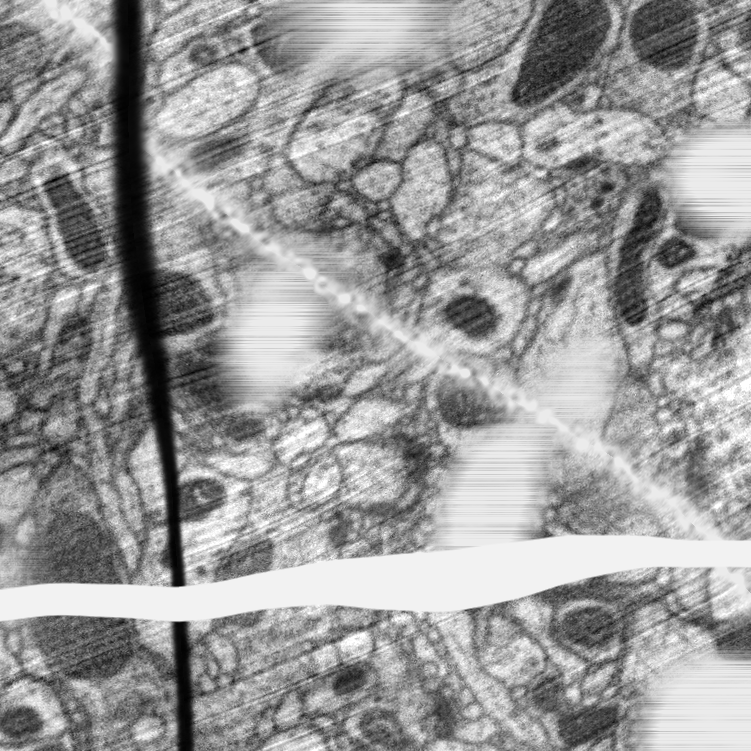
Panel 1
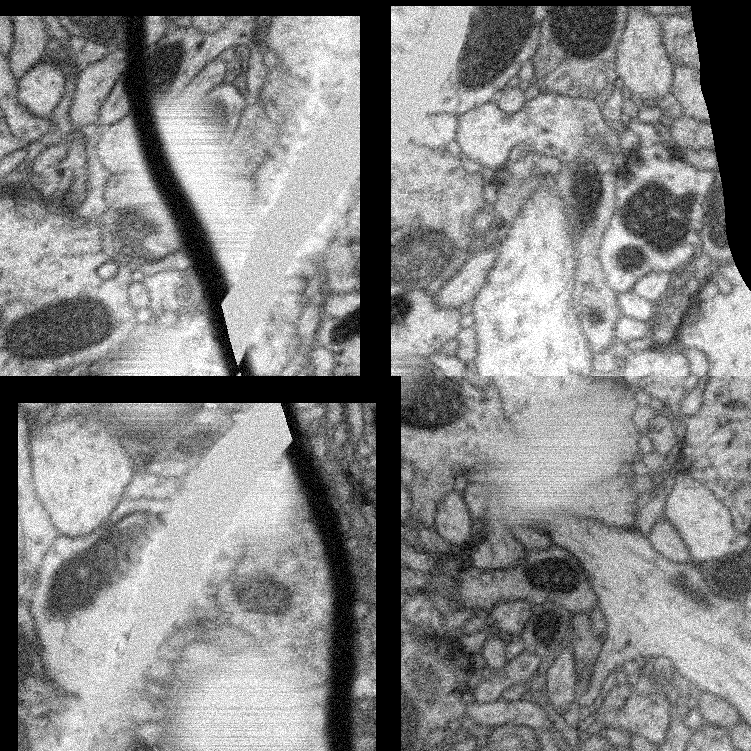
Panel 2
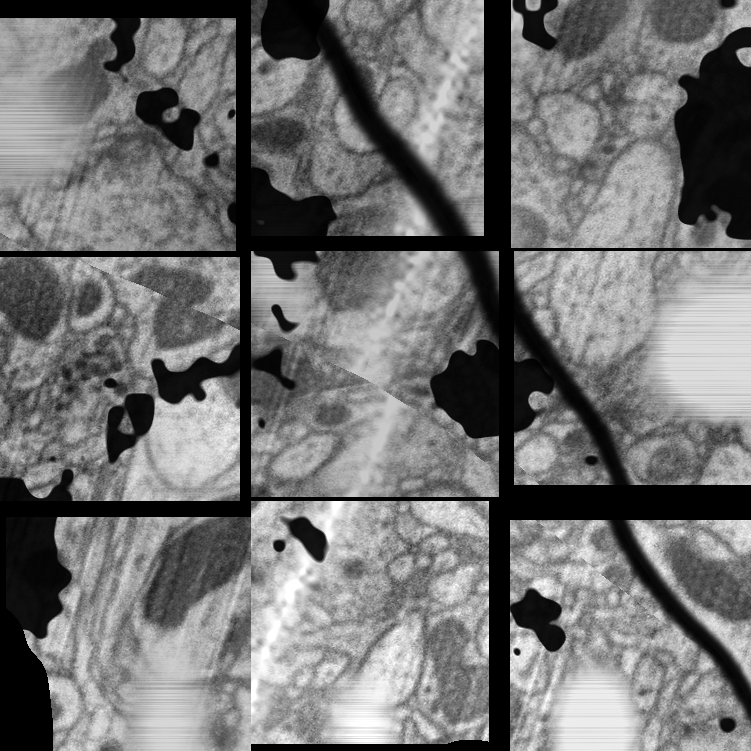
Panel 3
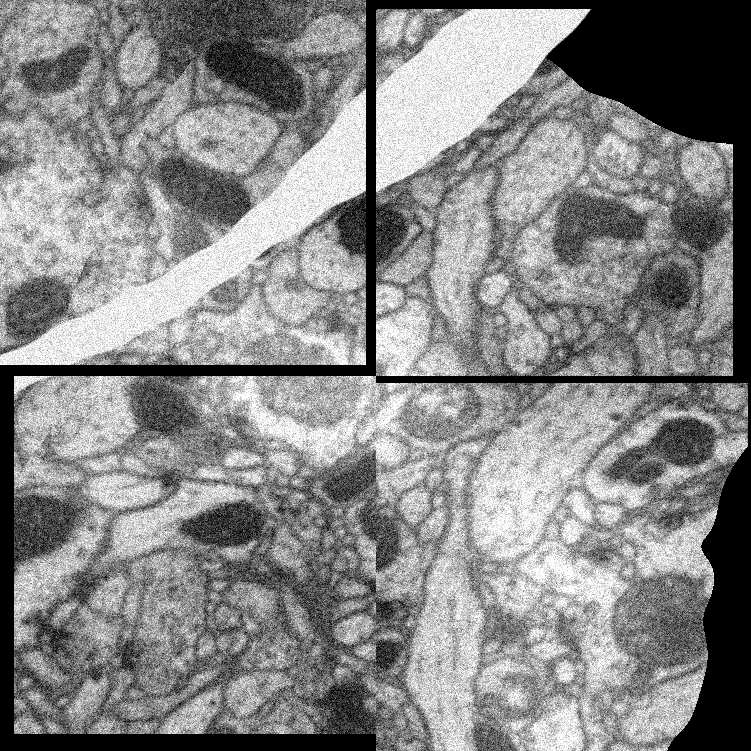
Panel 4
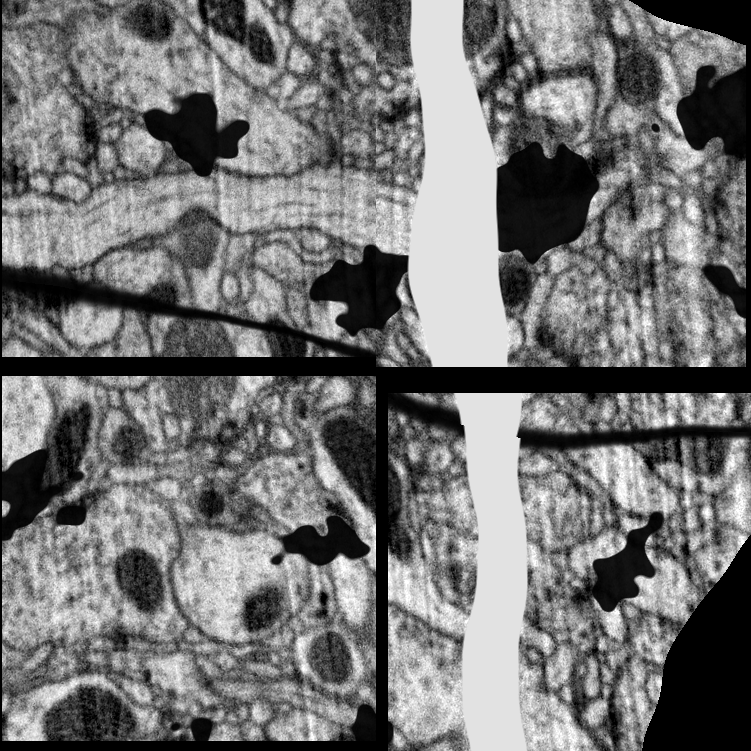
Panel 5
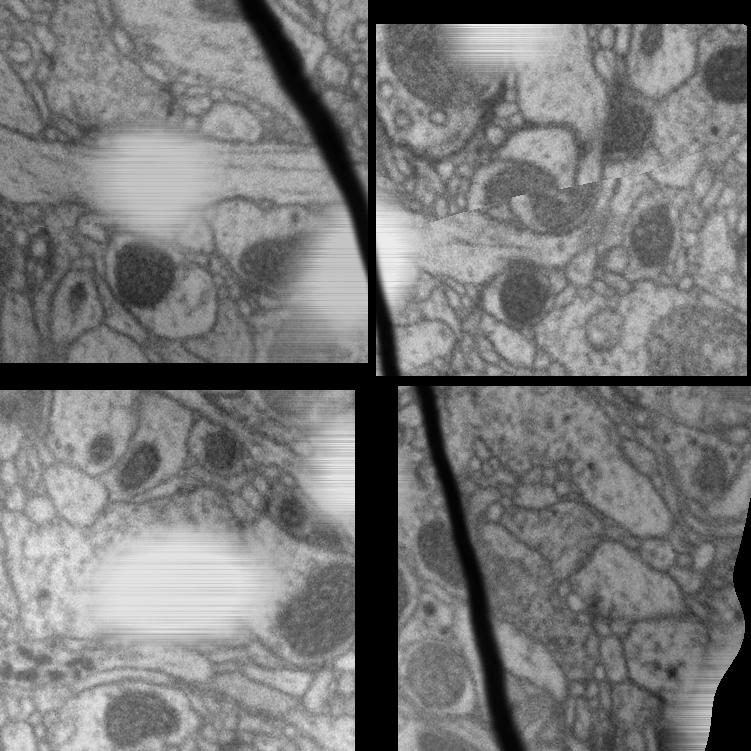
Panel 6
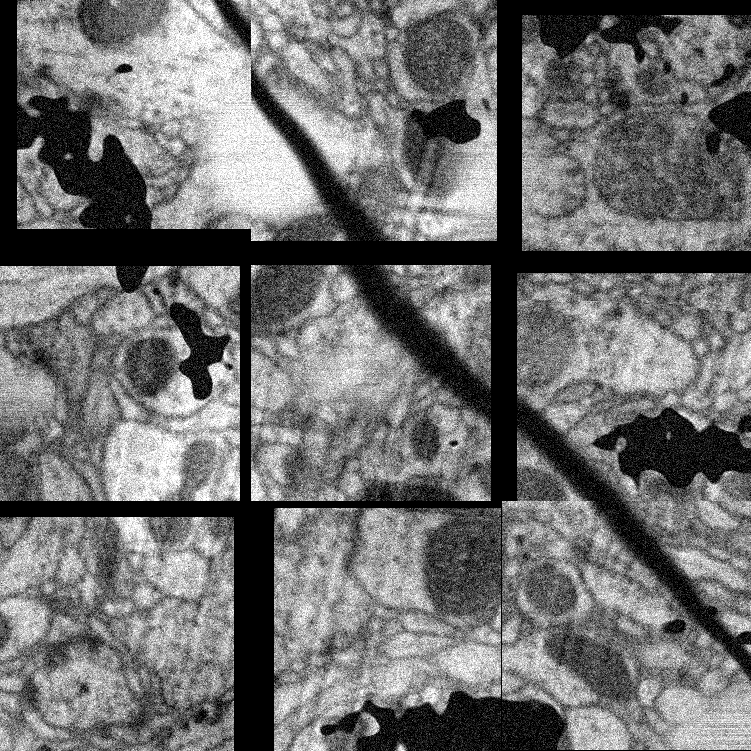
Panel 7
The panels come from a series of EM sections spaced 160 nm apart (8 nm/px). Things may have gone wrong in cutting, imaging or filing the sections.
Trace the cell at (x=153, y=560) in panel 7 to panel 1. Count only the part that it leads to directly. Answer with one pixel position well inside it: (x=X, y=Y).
(x=217, y=10)

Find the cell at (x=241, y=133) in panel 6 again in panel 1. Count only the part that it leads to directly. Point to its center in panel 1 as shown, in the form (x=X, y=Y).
(x=556, y=137)

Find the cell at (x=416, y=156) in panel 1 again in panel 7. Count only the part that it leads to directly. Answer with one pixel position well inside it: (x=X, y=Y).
(x=276, y=283)

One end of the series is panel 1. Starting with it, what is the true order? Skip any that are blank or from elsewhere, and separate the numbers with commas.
1, 2, 3, 4, 5, 6, 7

